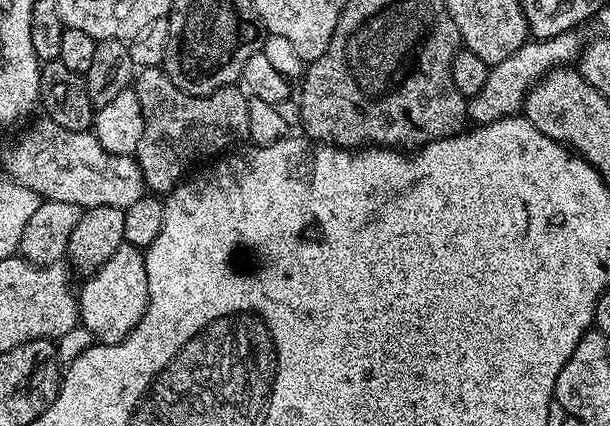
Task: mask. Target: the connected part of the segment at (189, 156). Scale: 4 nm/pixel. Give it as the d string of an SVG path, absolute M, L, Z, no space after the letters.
M155 66L155 68L140 67L133 81L133 87L137 94L137 102L141 102L141 118L144 122L137 159L139 168L143 172L144 185L152 193L166 194L170 192L200 163L200 161L198 162L199 156L218 157L220 154L242 145L249 137L249 96L242 87L228 86L218 88L208 96L194 96L177 87L169 78L169 74L159 66Z

